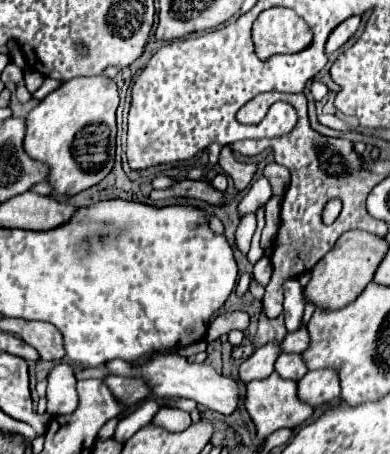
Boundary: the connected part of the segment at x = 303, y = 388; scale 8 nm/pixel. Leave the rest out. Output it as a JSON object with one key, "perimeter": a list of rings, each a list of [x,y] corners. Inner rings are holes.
{"perimeter":[[[312,370],[298,382],[298,398],[312,408],[340,398],[340,382],[332,370]]]}

